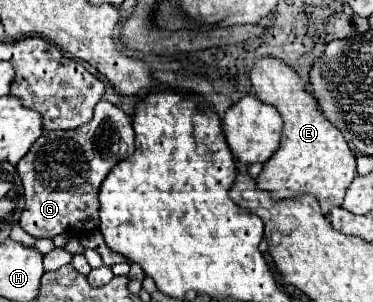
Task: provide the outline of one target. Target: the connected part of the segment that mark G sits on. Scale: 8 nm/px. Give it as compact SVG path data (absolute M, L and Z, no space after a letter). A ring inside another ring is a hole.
M101 100L95 106L93 120L79 128L43 132L41 138L33 142L33 150L29 150L29 154L17 164L25 190L25 210L19 226L33 238L49 240L63 232L83 236L95 230L99 226L99 186L117 160L133 154L133 138L135 132L131 128L131 118L107 100ZM85 158L89 170L85 170Z

